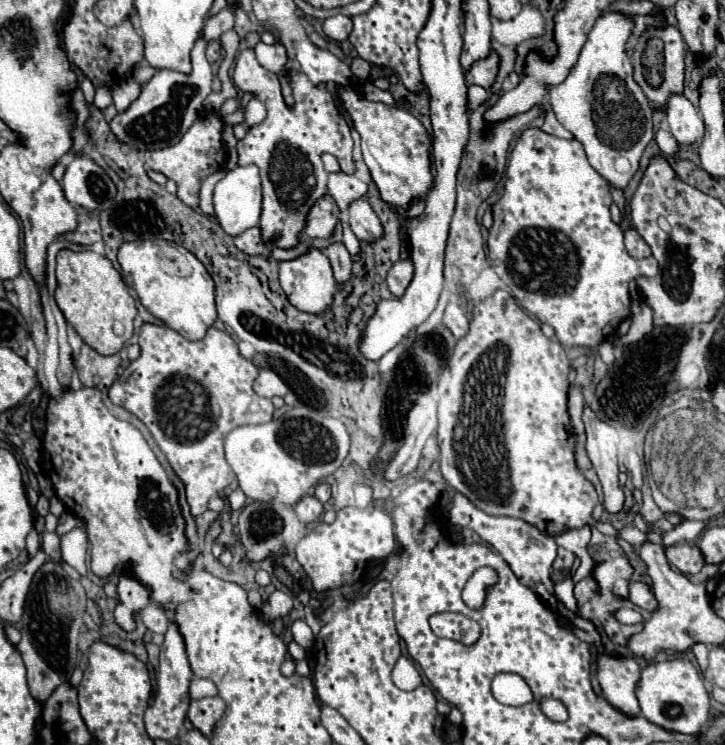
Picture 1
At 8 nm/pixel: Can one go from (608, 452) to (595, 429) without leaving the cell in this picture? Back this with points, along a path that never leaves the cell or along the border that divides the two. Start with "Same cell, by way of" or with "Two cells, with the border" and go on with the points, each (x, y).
Same cell, by way of (601, 441)

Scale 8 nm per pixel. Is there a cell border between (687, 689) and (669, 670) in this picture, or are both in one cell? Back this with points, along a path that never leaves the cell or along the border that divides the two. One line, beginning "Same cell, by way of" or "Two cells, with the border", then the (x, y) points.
Same cell, by way of (687, 688)

